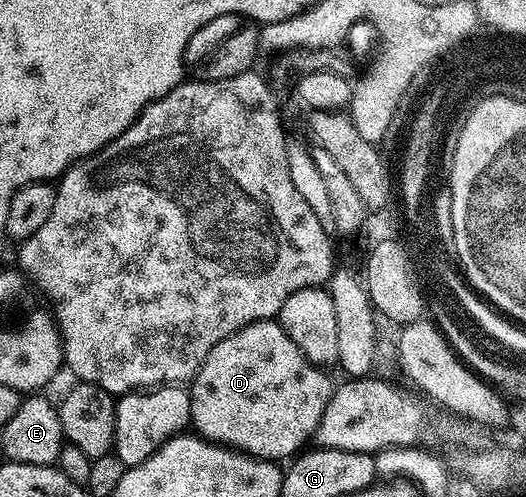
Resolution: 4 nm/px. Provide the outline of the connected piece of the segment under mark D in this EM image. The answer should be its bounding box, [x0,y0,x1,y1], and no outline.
[189,320,335,463]

